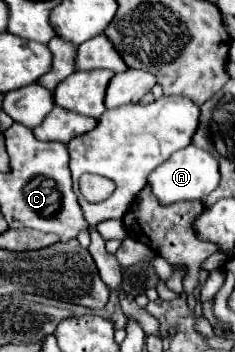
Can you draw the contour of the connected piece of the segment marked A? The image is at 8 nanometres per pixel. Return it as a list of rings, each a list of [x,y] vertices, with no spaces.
[[[187,146],[183,150],[177,150],[169,160],[165,160],[161,166],[157,166],[149,178],[147,186],[157,196],[159,204],[175,204],[181,200],[205,200],[211,190],[215,190],[219,184],[219,168],[215,164],[215,158],[209,152],[203,152],[201,148]]]

